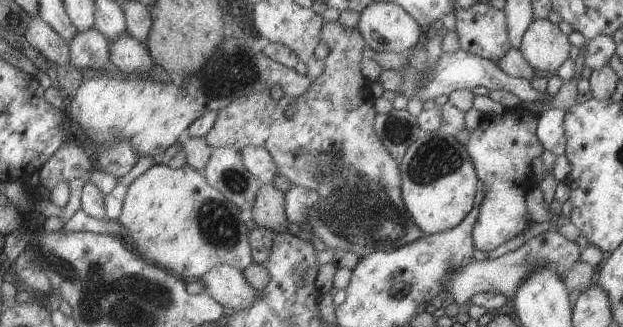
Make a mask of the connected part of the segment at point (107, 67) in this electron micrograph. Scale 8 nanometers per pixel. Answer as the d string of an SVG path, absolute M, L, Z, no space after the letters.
M96 28L78 34L67 42L70 52L70 65L89 73L111 72L112 66L108 54L108 41Z

